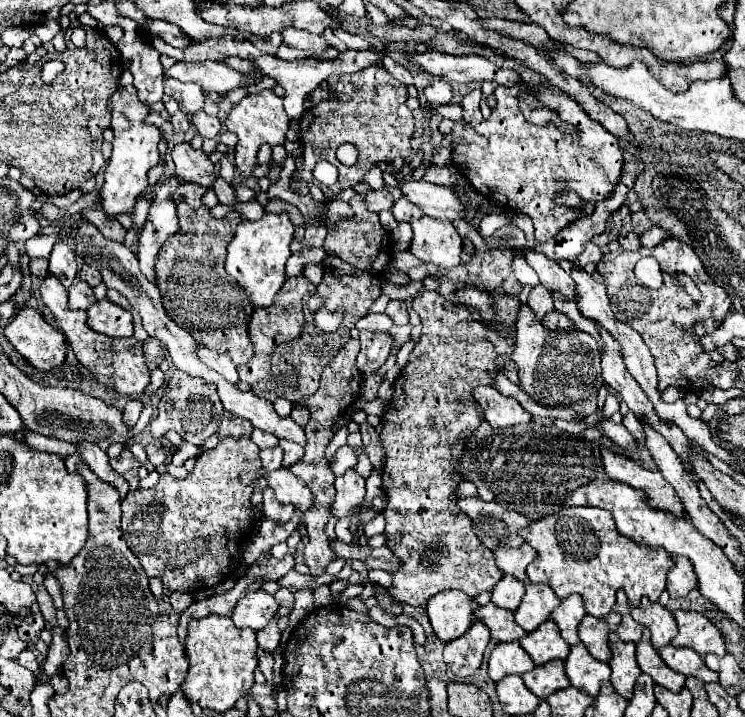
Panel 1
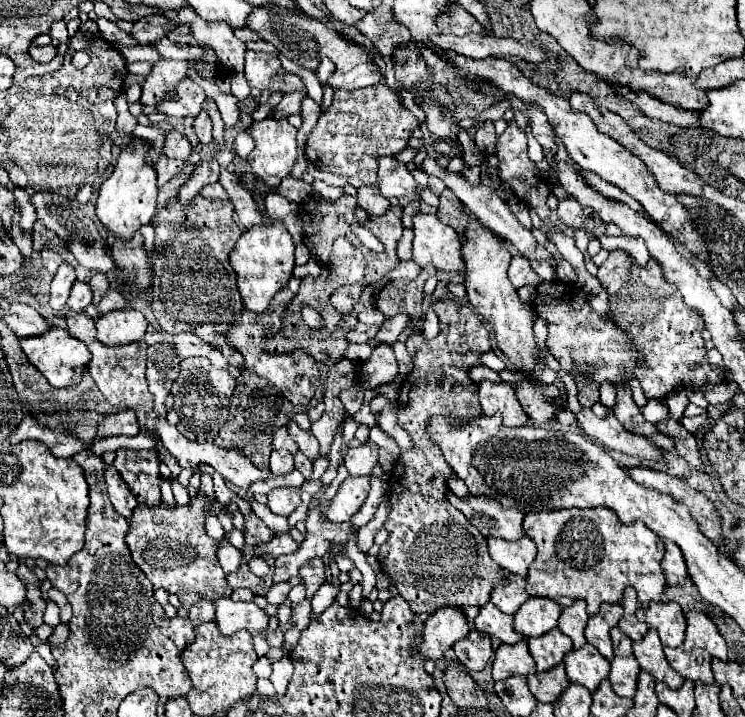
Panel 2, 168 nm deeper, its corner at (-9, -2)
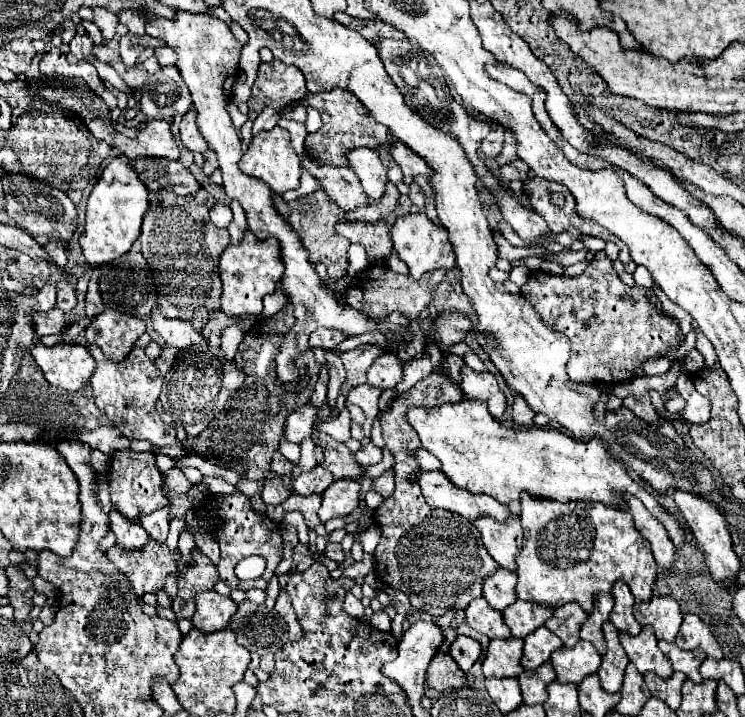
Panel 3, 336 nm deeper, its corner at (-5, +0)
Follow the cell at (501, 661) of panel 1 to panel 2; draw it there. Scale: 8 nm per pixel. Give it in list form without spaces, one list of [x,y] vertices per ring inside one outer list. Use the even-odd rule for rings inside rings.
[[[525,640],[511,644],[511,646],[501,644],[497,648],[495,660],[493,660],[493,680],[505,680],[515,674],[529,676],[535,672],[537,672],[535,662],[533,662],[533,656],[529,654]]]

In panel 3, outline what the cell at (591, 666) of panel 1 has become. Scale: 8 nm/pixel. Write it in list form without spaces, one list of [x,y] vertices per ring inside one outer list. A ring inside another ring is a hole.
[[[579,640],[573,648],[559,648],[551,654],[551,664],[557,672],[559,682],[581,684],[585,676],[595,674],[601,666],[599,652],[587,642]]]

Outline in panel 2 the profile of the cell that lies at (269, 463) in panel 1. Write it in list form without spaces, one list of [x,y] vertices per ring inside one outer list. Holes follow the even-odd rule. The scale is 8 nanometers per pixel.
[[[273,450],[271,472],[273,474],[289,474],[291,470],[293,470],[293,456],[285,450]]]

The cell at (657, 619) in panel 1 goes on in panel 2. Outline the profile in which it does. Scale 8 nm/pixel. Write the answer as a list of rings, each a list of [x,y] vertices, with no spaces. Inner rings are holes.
[[[655,602],[647,610],[639,610],[639,614],[641,614],[639,618],[643,622],[647,622],[649,626],[653,626],[659,632],[659,638],[661,638],[663,646],[673,646],[675,648],[675,646],[683,644],[683,640],[685,640],[685,614],[683,614],[683,610],[677,602],[667,602],[667,604]]]

